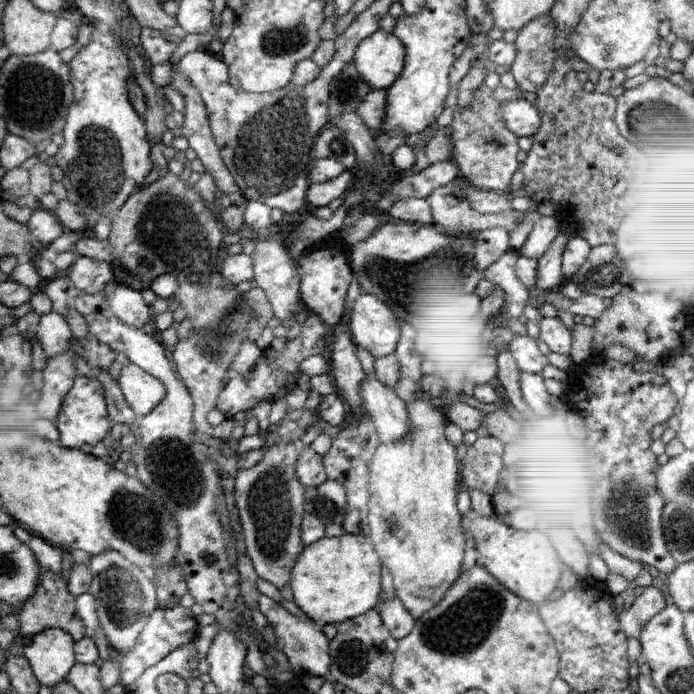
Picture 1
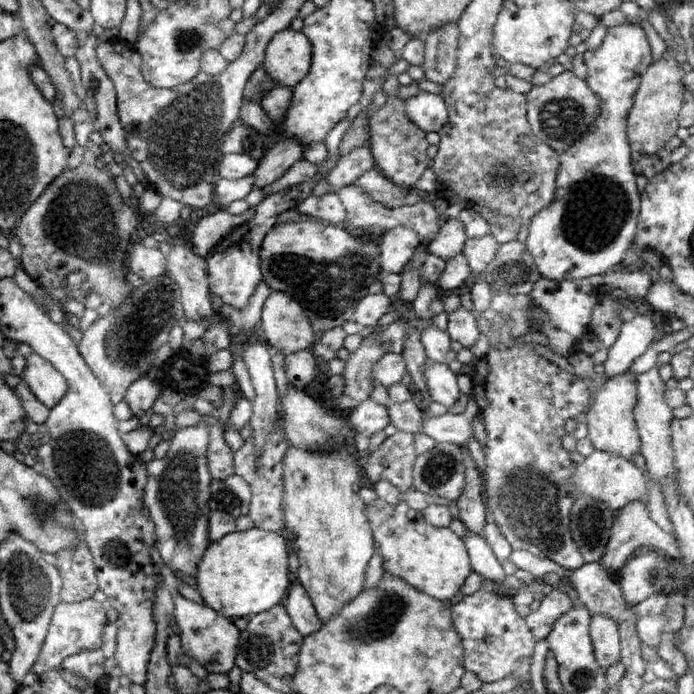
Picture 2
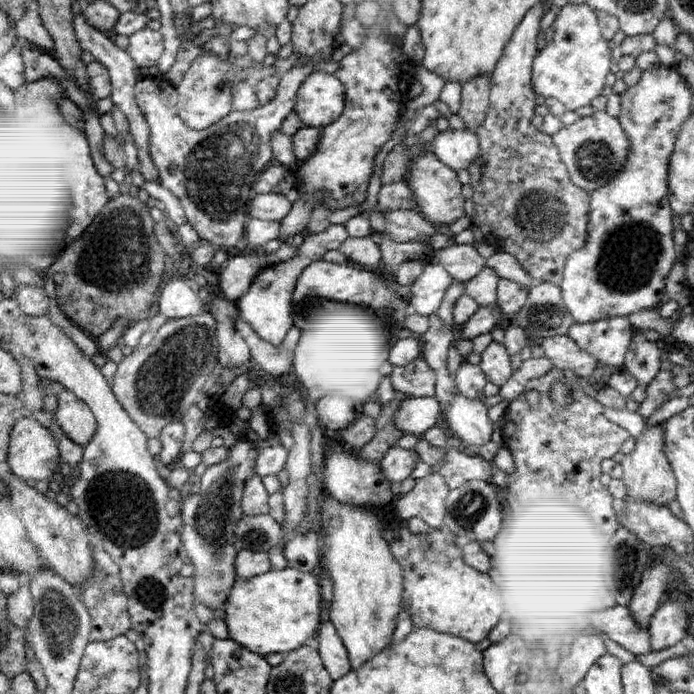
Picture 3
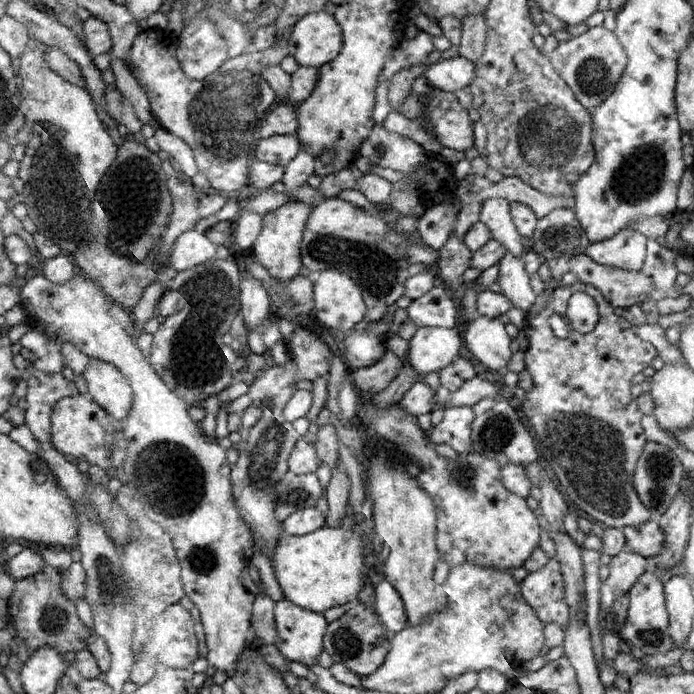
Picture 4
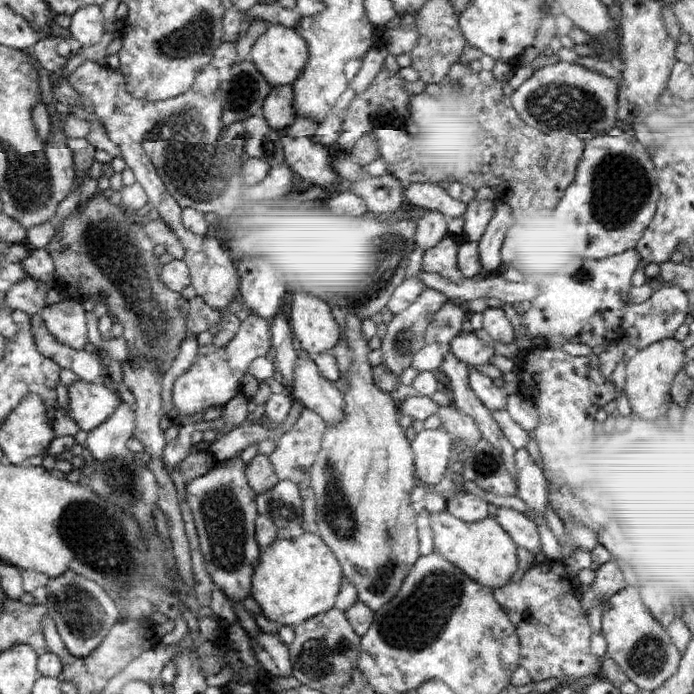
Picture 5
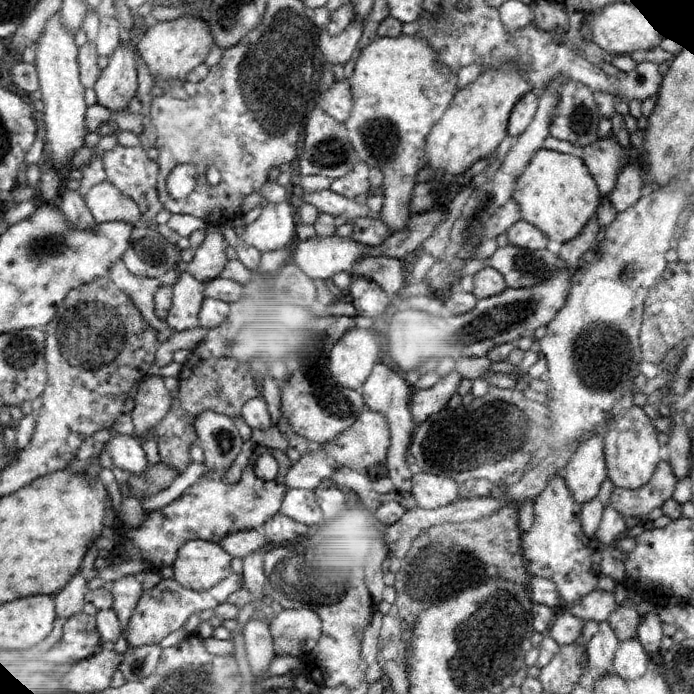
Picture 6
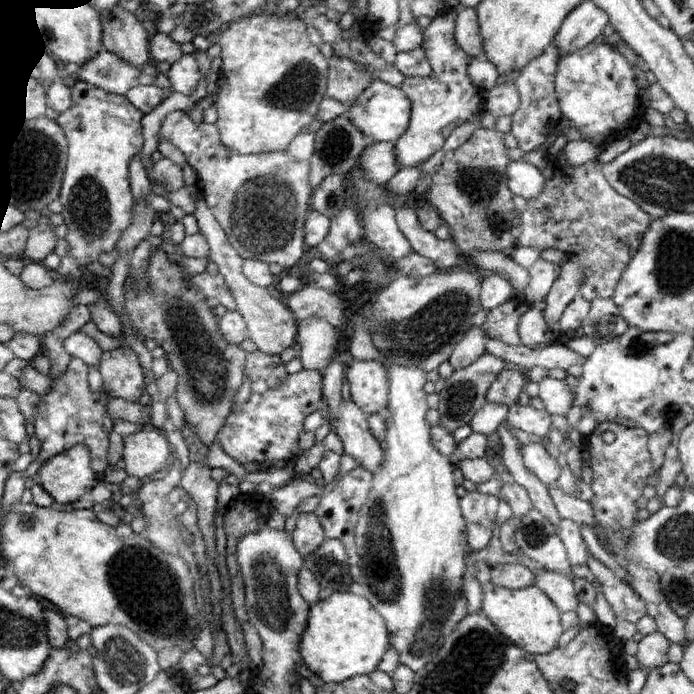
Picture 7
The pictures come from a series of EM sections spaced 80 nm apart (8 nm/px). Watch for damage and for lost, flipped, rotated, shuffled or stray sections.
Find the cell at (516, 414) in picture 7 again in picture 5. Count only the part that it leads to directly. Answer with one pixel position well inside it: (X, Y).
(468, 347)

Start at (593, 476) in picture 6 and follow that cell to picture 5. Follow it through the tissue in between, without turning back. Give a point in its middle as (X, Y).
(91, 406)

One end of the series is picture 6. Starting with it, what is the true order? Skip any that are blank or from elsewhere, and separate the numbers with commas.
6, 4, 3, 2, 1, 5, 7

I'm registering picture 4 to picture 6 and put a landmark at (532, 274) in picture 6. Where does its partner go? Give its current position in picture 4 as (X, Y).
(277, 494)

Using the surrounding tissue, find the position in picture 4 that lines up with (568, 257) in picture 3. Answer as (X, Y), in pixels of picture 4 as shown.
(577, 176)

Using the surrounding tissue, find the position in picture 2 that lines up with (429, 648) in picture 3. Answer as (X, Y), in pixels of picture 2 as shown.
(397, 607)

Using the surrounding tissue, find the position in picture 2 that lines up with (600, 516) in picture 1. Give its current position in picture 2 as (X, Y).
(508, 513)

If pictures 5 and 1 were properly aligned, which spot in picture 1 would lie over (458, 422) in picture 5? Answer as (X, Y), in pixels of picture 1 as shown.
(510, 433)

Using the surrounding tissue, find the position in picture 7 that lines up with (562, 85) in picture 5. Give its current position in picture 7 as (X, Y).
(657, 158)

